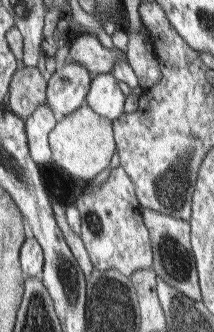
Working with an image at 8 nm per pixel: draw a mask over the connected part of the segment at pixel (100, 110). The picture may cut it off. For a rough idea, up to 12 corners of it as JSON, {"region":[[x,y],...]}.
{"region":[[111,73],[92,77],[85,102],[113,121],[126,96]]}

